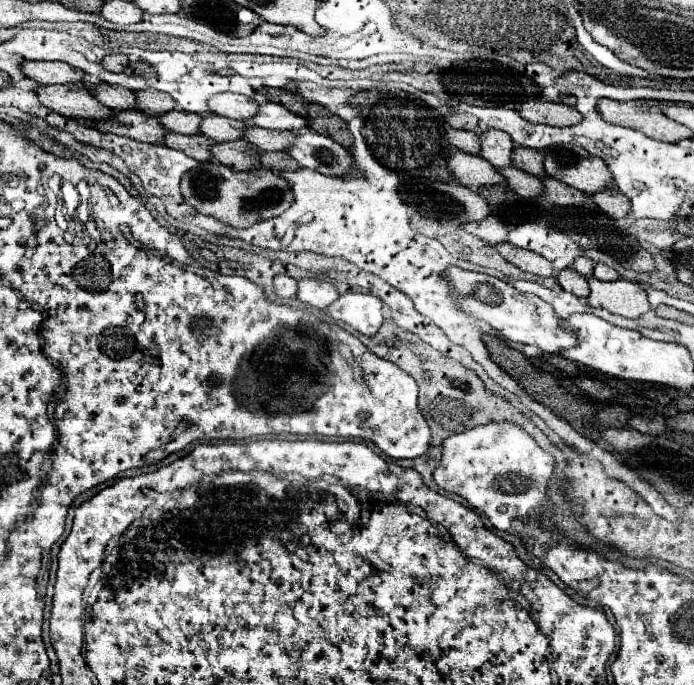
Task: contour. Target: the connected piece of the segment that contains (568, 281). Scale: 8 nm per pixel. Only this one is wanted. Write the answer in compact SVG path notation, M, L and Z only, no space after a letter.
M563 269L563 271L557 275L557 281L559 281L559 285L561 285L565 291L569 291L569 293L581 297L581 299L585 299L585 297L589 295L587 279L585 279L583 275L579 275L577 271L573 271L573 269Z

